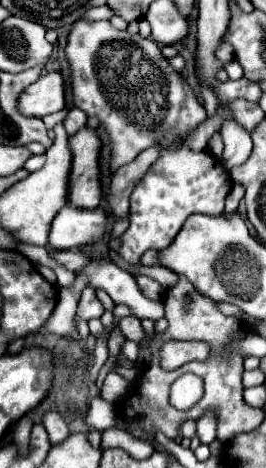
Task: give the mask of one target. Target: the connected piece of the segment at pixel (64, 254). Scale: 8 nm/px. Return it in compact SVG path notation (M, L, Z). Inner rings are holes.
M53 251L51 257L53 257L61 267L65 267L65 269L69 269L69 271L77 271L79 267L87 265L87 261L89 261L89 257L87 257L85 253L81 253L81 251Z

